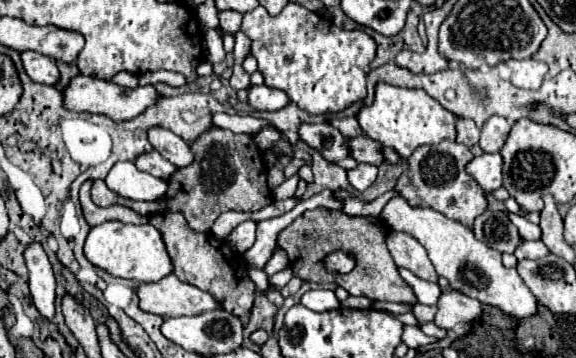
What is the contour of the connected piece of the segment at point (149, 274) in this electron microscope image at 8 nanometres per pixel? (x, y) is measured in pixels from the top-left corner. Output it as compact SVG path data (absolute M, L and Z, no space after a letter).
M105 222L91 228L85 242L85 256L89 262L111 276L129 278L135 282L159 282L163 276L173 272L173 262L165 250L161 232L153 224L123 224L123 222Z

